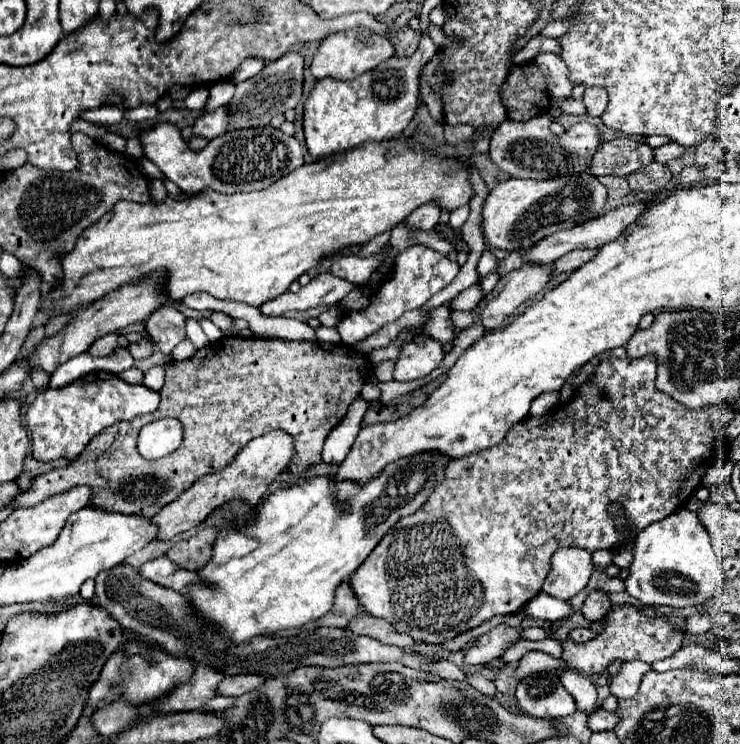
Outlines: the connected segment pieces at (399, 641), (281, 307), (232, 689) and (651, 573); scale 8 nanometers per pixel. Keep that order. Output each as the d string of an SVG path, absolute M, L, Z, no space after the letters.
M364 611L348 623L348 629L350 629L352 633L356 633L356 635L366 635L366 637L378 639L380 643L396 645L396 647L402 647L402 649L414 645L414 639L412 639L410 635L404 635L404 633L394 631L394 627L392 627L388 621L370 617L370 615L364 613Z
M320 273L298 293L282 293L278 299L272 299L260 307L268 317L280 317L286 311L296 309L314 309L314 307L334 307L342 297L346 297L354 285L346 279L338 279L330 273Z
M236 675L236 677L226 677L220 683L218 693L220 695L234 695L234 697L238 697L242 693L248 693L248 691L258 689L266 681L268 681L268 677L262 677L262 675Z
M688 509L674 511L666 519L652 523L638 533L636 555L624 579L626 593L642 605L692 607L710 599L724 583L720 559L716 557L708 531Z

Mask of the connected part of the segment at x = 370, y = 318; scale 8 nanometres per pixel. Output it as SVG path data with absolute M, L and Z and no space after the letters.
M414 245L410 249L406 249L404 253L400 253L396 257L396 265L394 265L394 275L390 275L370 297L370 305L366 311L362 313L350 313L344 315L338 323L338 331L340 337L346 345L354 345L356 341L366 339L368 335L376 333L380 327L384 327L386 323L396 321L402 313L422 307L432 295L436 295L438 291L442 291L444 287L448 287L452 283L452 279L456 279L460 271L460 265L456 261L450 261L446 255L428 249L424 245Z

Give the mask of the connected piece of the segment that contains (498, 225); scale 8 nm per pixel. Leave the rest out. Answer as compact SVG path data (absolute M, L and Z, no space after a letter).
M590 173L564 175L560 179L506 179L494 187L484 203L482 231L486 243L496 249L516 251L538 243L540 239L592 221L604 213L608 189Z

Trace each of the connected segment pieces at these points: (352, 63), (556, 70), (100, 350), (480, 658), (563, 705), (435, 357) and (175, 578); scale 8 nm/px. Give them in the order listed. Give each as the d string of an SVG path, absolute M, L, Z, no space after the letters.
M358 27L358 29L352 29L352 31L330 33L328 37L324 37L318 51L314 53L314 61L310 65L310 71L316 79L324 79L324 77L356 79L358 75L374 69L376 65L380 65L382 61L386 61L392 55L394 55L394 47L386 37L376 35L370 29Z
M538 53L532 57L532 63L536 63L546 79L548 93L554 99L568 99L572 85L568 81L568 67L556 53Z
M112 333L112 335L104 335L104 337L96 339L96 343L92 343L92 347L90 347L86 353L90 353L92 357L106 357L106 355L110 355L116 347L118 347L118 343L116 343L116 333Z
M504 623L498 625L498 627L494 627L490 633L486 633L480 639L480 643L478 643L480 651L468 651L468 649L462 651L464 653L464 663L478 667L482 663L498 659L508 645L514 645L514 643L520 640L522 631L521 627L508 627Z
M536 673L520 681L516 703L524 715L528 713L534 719L558 719L576 711L572 695L564 689L556 673Z
M416 335L412 341L402 345L396 361L394 379L412 381L430 375L444 361L444 345L428 335Z
M156 557L156 559L148 561L148 563L144 563L144 567L140 569L140 575L150 579L150 581L154 581L154 583L158 583L158 585L174 589L178 593L184 593L188 583L196 583L198 581L196 573L180 569L178 565L174 565L166 557Z

